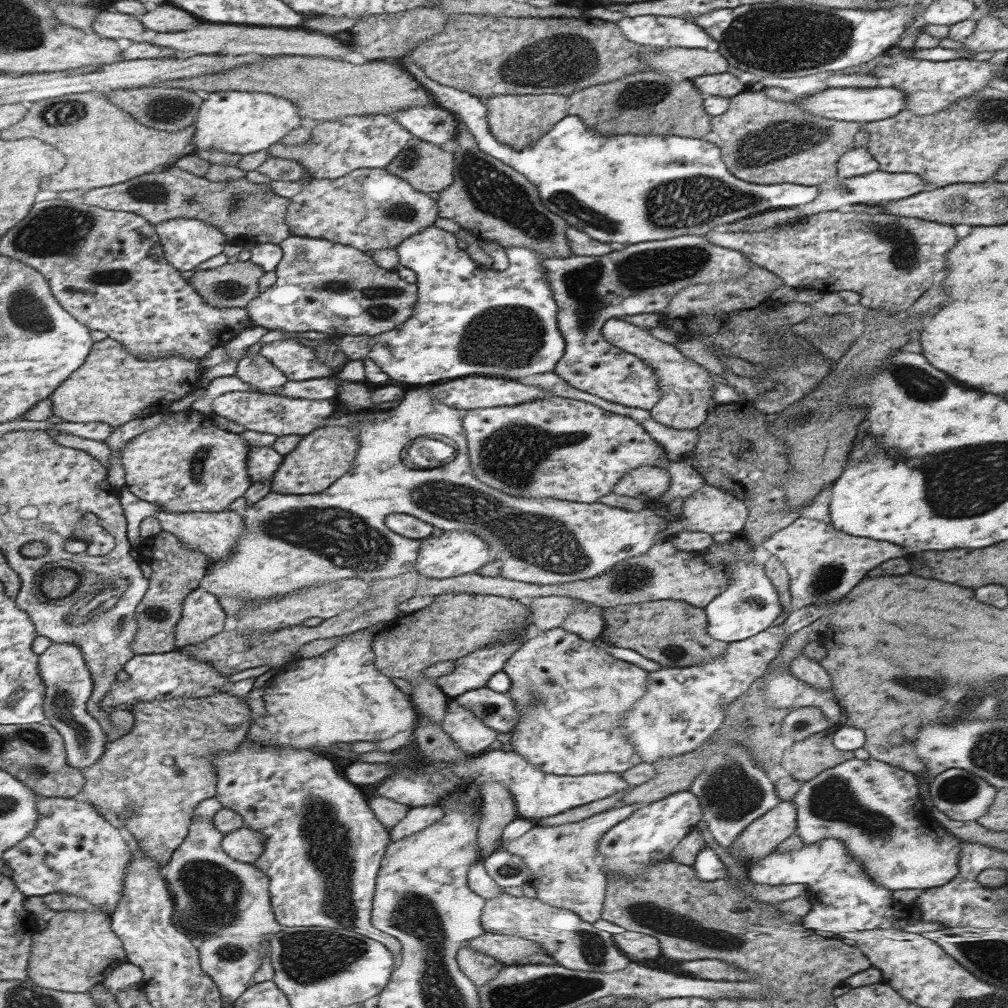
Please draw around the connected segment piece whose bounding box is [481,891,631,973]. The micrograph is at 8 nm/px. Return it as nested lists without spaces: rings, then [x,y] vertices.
[[[505,891],[495,898],[486,900],[481,924],[485,932],[525,937],[526,940],[538,942],[548,956],[554,957],[558,965],[577,971],[609,973],[620,971],[630,964],[630,958],[616,945],[610,932],[601,931],[589,921],[583,921],[570,909],[555,908],[536,898],[516,898]]]

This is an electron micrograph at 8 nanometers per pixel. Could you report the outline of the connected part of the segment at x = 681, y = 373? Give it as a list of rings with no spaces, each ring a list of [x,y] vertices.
[[[608,319],[601,330],[610,341],[626,352],[634,353],[652,365],[661,383],[661,399],[652,407],[651,418],[668,428],[692,430],[706,419],[708,409],[715,405],[714,383],[710,370],[686,358],[680,350],[670,343],[656,339],[647,329],[641,329],[622,319]]]

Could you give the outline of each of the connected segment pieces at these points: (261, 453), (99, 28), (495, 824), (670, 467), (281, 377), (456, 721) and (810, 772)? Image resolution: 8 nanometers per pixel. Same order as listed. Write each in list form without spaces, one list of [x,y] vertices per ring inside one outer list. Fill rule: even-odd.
[[[272,446],[253,447],[252,454],[249,456],[249,471],[253,475],[254,482],[277,478],[284,461],[286,456]]]
[[[102,11],[94,23],[94,29],[94,32],[111,39],[128,38],[133,42],[145,42],[144,34],[148,28],[138,15]]]
[[[500,782],[484,783],[480,790],[482,818],[479,821],[479,843],[482,856],[487,857],[500,848],[504,828],[516,819],[518,814],[508,788],[504,788]]]
[[[666,454],[666,463],[662,463],[660,467],[670,472],[670,488],[662,496],[660,505],[665,505],[676,497],[697,494],[698,490],[702,490],[702,487],[706,486],[705,478],[692,468],[690,462],[675,461]]]
[[[261,352],[252,353],[241,360],[238,376],[260,389],[260,392],[272,394],[282,391],[282,387],[290,383],[289,376]]]
[[[453,698],[449,700],[443,727],[453,738],[454,744],[458,744],[458,748],[469,752],[470,755],[484,756],[492,750],[498,750],[494,748],[494,740],[498,732]]]
[[[828,728],[786,748],[781,764],[790,772],[790,776],[805,783],[827,769],[854,758],[854,751],[843,751],[836,747],[833,728]]]

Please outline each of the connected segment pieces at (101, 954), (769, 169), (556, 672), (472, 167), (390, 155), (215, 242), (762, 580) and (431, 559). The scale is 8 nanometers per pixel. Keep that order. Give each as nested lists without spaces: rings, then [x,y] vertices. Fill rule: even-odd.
[[[58,911],[46,930],[34,935],[34,956],[30,966],[31,980],[42,988],[62,992],[85,993],[130,962],[125,941],[114,930],[111,914],[104,911]]]
[[[749,87],[729,100],[728,110],[714,116],[713,131],[702,139],[719,145],[722,160],[730,164],[731,170],[740,168],[734,172],[734,176],[742,176],[742,180],[750,180],[754,184],[792,182],[816,186],[824,182],[836,174],[838,162],[843,153],[854,148],[854,136],[860,130],[857,122],[820,117],[794,101],[769,98],[762,87]],[[816,162],[826,164],[826,168],[816,168]],[[750,164],[758,166],[746,168]]]
[[[561,627],[533,633],[524,647],[514,652],[504,671],[511,680],[508,694],[520,713],[518,724],[510,730],[510,744],[512,751],[520,753],[529,764],[556,776],[623,774],[642,764],[634,742],[626,732],[625,718],[637,701],[647,694],[650,672],[628,661],[617,660],[606,650],[594,646],[593,642]]]
[[[454,114],[460,129],[452,143],[455,145],[455,173],[453,184],[439,192],[437,208],[441,218],[450,219],[472,232],[479,239],[496,241],[500,246],[529,248],[542,252],[548,259],[566,258],[573,255],[566,229],[569,223],[552,214],[540,204],[538,190],[509,164],[482,153],[476,137]]]
[[[360,115],[316,125],[315,140],[310,145],[288,146],[280,142],[270,150],[273,157],[304,164],[317,179],[338,180],[358,169],[387,169],[412,137],[394,116]]]
[[[196,218],[167,220],[164,223],[157,224],[156,228],[161,233],[162,244],[165,246],[166,256],[169,261],[188,276],[195,272],[204,262],[222,254],[226,244],[230,243],[228,235],[223,229]]]
[[[738,559],[738,562],[734,563],[734,570],[730,571],[728,576],[726,590],[704,609],[708,616],[709,636],[726,643],[751,638],[770,628],[772,622],[784,614],[779,594],[764,573],[764,565],[756,560],[744,559]]]
[[[444,531],[439,536],[426,537],[420,540],[421,558],[418,558],[416,571],[423,579],[443,579],[454,578],[468,573],[474,573],[478,568],[496,561],[490,545],[482,540],[482,537],[471,533],[470,531]]]

